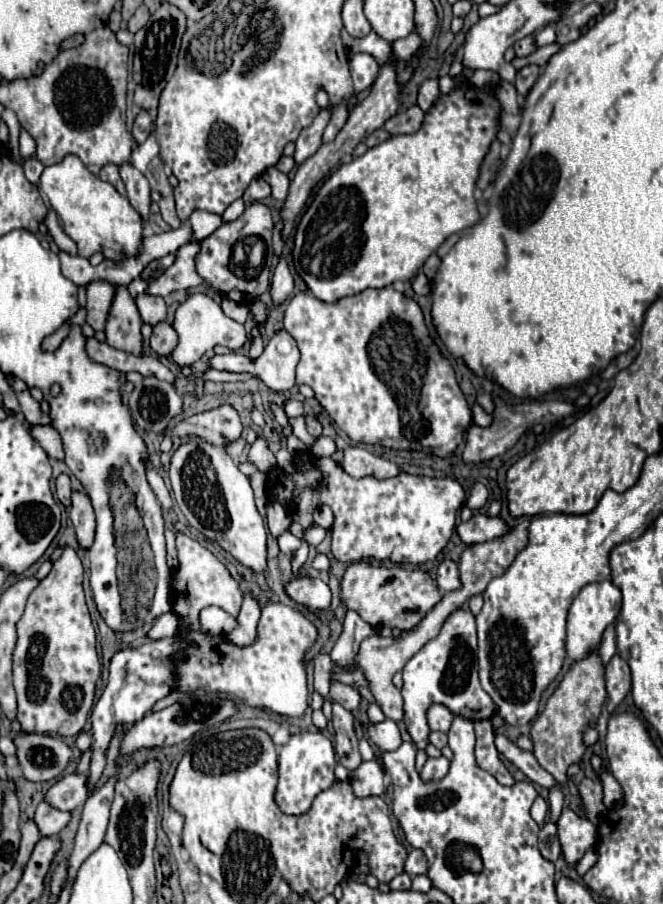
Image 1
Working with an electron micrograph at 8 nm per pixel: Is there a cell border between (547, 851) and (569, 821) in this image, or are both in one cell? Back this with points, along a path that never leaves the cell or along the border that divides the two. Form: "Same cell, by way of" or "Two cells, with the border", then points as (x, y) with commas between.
Two cells, with the border (556, 823), (559, 841), (561, 842), (562, 847), (562, 856)

